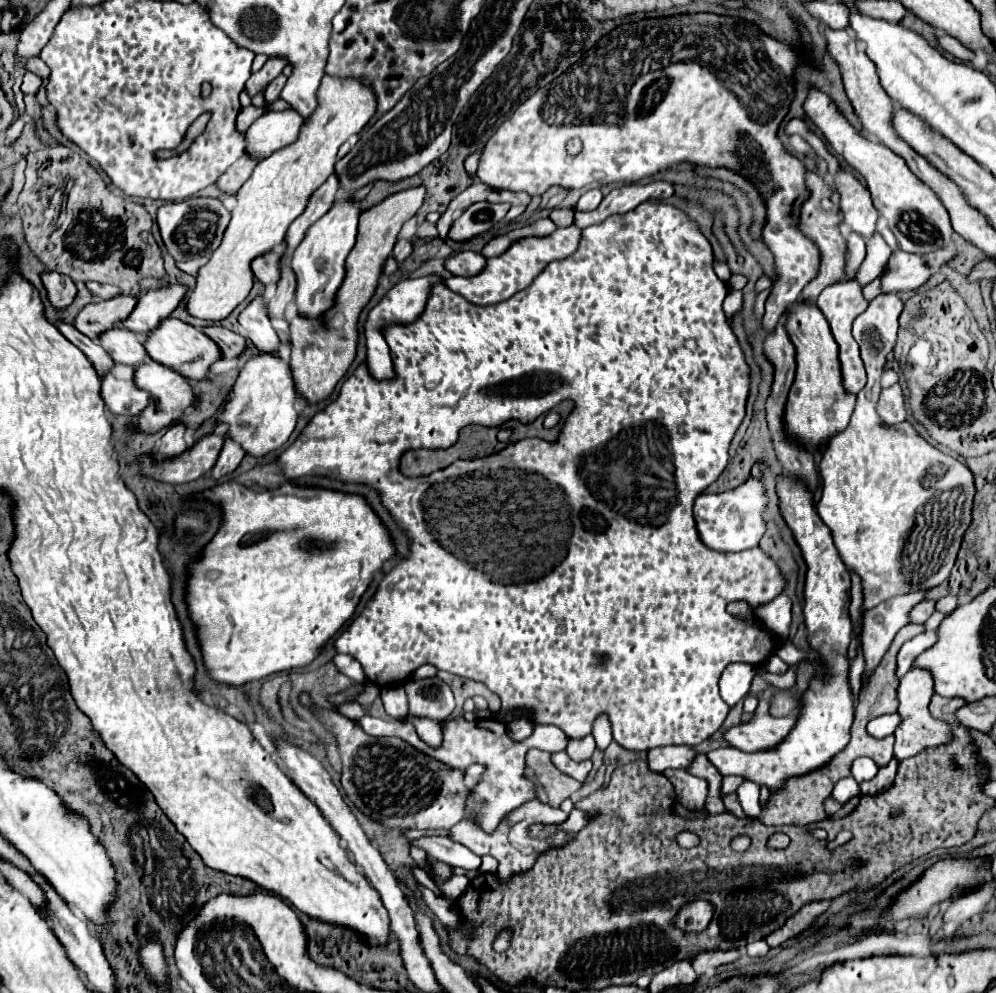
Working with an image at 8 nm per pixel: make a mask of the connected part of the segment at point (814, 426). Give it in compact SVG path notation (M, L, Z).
M796 300L788 308L786 332L796 348L796 378L786 402L786 430L796 440L822 444L840 430L848 426L850 414L854 410L856 396L846 394L840 382L840 362L838 362L838 344L832 338L830 326L824 314L806 300Z

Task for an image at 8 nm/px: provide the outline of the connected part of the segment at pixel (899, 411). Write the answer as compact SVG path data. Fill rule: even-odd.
M898 384L880 392L880 398L876 402L876 412L886 426L894 426L894 424L906 420L904 396L902 396L902 388Z

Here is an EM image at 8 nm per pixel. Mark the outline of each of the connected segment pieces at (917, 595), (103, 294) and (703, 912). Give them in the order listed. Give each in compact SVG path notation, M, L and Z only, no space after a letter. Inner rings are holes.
M918 590L886 600L876 608L864 612L864 626L862 626L862 648L866 660L864 676L868 676L880 662L880 658L886 654L896 632L908 624L910 608L922 600L924 592Z
M86 282L86 288L92 292L92 296L96 296L100 300L108 300L108 298L120 294L120 290L116 290L116 286L100 284L100 282Z
M694 900L694 902L688 902L684 904L678 914L674 916L676 918L676 928L684 930L684 932L692 932L692 934L698 934L698 932L704 932L706 926L710 924L712 920L712 904L706 902L706 900Z

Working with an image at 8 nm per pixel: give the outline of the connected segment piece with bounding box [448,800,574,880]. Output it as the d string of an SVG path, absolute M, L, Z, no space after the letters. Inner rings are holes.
M528 800L522 806L518 806L516 810L508 812L500 820L498 828L494 832L490 832L490 834L484 832L478 822L464 818L462 822L458 822L450 830L450 836L448 838L452 838L458 844L464 844L468 850L472 850L478 856L484 856L484 854L494 856L500 862L498 876L502 880L508 880L516 872L530 870L532 864L534 864L534 860L536 860L536 854L542 854L546 848L552 848L552 846L562 846L564 842L570 842L574 838L572 834L556 834L556 836L552 836L548 840L534 840L534 838L528 836L528 826L530 824L538 824L538 822L542 822L542 824L560 824L560 822L564 822L564 818L566 818L566 814L560 808L552 808L548 804L542 804L540 800Z

